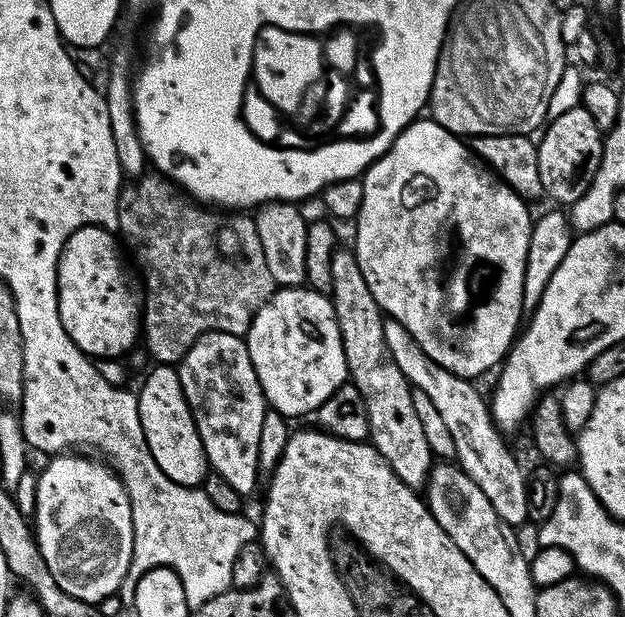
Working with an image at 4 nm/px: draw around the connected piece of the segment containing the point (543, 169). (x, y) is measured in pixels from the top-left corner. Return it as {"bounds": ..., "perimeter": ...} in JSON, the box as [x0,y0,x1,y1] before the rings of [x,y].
{"bounds":[537,105,604,207],"perimeter":[[[578,105],[550,120],[544,131],[542,139],[537,143],[537,169],[543,193],[563,204],[563,207],[572,206],[589,188],[591,177],[584,170],[586,165],[591,173],[600,168],[604,142],[602,130],[596,125],[591,113],[584,106]]]}

